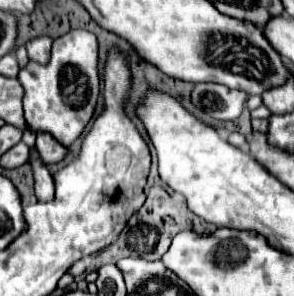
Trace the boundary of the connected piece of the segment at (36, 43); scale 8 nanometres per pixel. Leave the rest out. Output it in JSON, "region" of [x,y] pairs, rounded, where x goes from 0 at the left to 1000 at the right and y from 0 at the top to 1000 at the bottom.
{"region":[[[163,122],[102,135],[95,155],[88,155],[95,196],[116,203],[116,209],[129,209],[129,216],[156,216],[163,196],[170,196],[170,155],[177,155],[177,135]]]}

